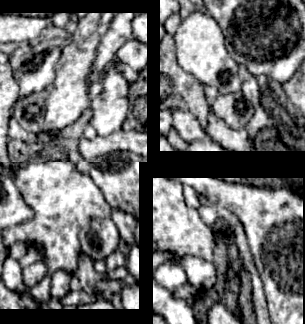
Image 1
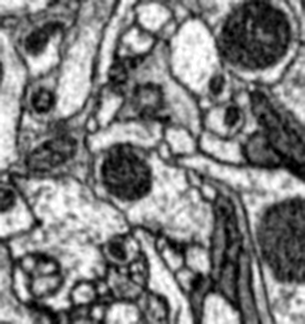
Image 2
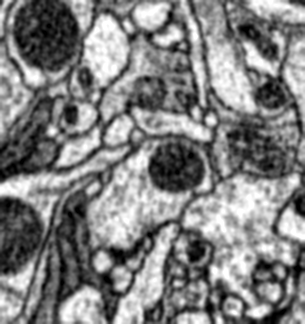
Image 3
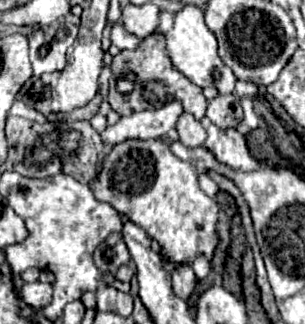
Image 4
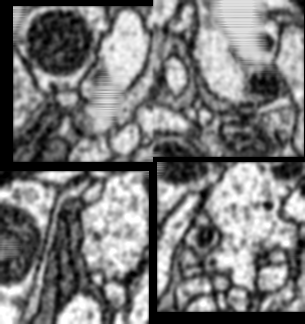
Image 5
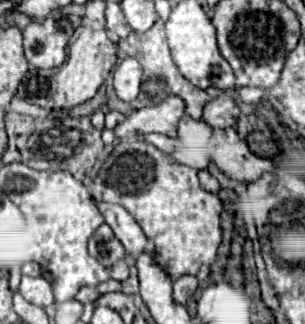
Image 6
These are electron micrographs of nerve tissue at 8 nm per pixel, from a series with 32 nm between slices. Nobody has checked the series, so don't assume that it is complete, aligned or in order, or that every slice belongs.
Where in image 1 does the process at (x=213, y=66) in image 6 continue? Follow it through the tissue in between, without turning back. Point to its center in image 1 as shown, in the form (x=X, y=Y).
(x=200, y=49)

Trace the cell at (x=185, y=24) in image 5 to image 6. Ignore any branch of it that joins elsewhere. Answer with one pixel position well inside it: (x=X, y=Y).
(x=115, y=18)

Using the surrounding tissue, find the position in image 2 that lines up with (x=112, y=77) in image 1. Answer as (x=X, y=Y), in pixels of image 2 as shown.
(x=114, y=65)

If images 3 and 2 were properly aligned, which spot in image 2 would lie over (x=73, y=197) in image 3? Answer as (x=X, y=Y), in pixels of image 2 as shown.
(x=227, y=196)

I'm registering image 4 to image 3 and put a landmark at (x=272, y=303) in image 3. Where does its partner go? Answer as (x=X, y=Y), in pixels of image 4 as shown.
(x=38, y=305)

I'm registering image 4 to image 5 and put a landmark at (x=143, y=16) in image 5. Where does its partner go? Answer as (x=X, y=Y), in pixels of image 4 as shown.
(x=173, y=12)

